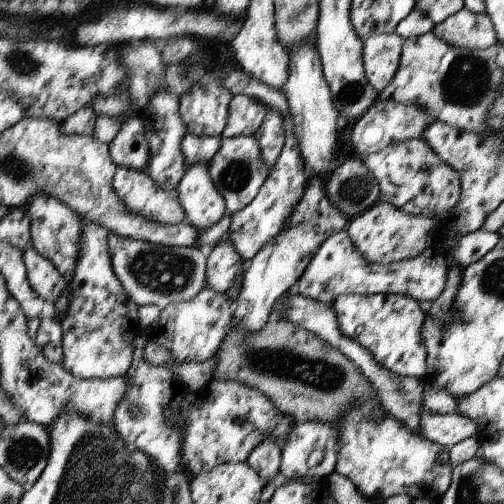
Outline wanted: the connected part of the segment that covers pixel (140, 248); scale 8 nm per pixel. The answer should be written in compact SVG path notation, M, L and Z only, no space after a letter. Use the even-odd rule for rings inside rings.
M116 234L108 238L113 270L132 301L142 305L157 305L161 310L173 303L182 303L197 297L208 286L208 255L203 248L166 247Z

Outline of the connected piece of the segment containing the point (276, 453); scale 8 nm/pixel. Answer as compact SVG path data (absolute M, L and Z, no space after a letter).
M267 437L249 453L246 462L260 474L261 480L267 484L280 472L281 448L278 447L274 437Z

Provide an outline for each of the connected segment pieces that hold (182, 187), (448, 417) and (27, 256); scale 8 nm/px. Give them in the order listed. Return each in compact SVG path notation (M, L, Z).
M204 162L188 164L188 171L176 190L184 206L185 221L196 228L213 226L228 214L225 200Z
M424 406L420 412L419 432L424 439L440 444L448 450L470 436L483 436L477 424L469 417L459 413L435 414Z
M29 246L24 252L25 268L28 270L29 284L46 302L55 305L65 289L65 278L53 262L41 256Z

